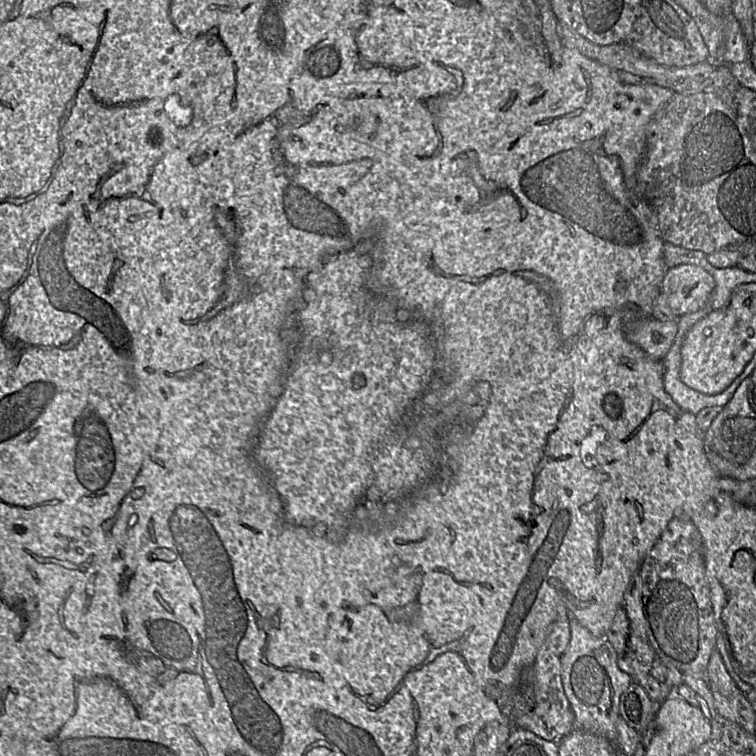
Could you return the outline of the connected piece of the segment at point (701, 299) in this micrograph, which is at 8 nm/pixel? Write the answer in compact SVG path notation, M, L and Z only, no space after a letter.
M698 265L668 268L661 285L671 310L679 317L696 312L709 301L715 280Z

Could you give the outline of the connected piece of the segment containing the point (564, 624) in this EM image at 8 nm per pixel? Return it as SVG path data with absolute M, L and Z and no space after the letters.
M565 613L549 626L524 682L524 692L530 699L530 710L516 719L515 726L529 730L545 741L560 741L575 730L574 714L565 695L561 679L561 657L567 649L570 639L570 618Z

